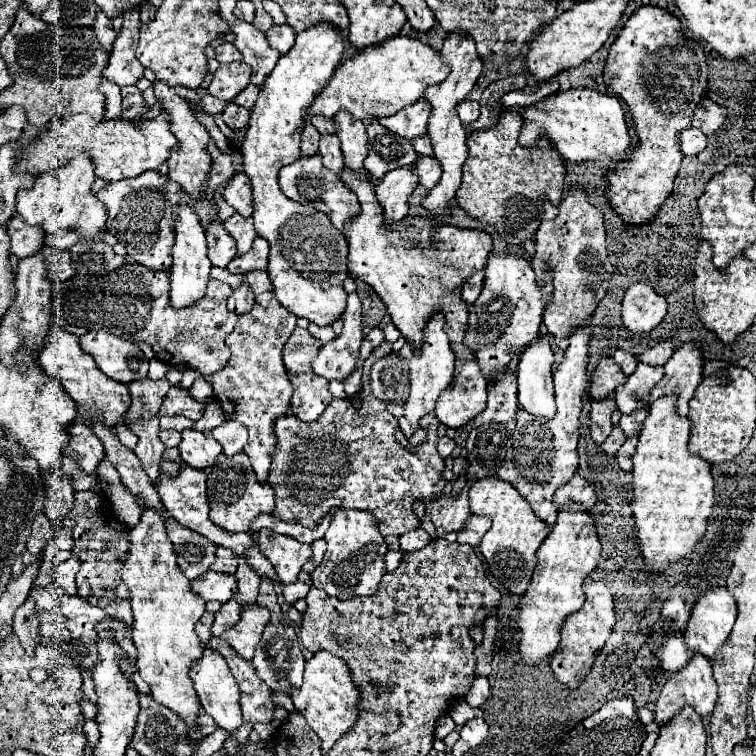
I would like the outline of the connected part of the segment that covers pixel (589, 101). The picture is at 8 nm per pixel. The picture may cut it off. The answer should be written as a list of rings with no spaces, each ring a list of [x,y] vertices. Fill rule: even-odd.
[[[571,88],[567,92],[557,92],[547,100],[525,108],[523,116],[525,124],[521,128],[519,144],[531,146],[545,132],[567,162],[593,162],[601,156],[621,158],[631,148],[631,136],[621,102],[595,90]]]

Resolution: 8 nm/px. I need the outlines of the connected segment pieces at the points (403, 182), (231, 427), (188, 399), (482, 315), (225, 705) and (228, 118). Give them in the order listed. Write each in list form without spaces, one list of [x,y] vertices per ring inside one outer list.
[[[409,166],[389,170],[383,176],[383,182],[375,186],[375,196],[383,208],[383,222],[385,226],[391,226],[407,216],[407,198],[419,184],[417,174],[411,172]]]
[[[225,420],[221,426],[213,428],[211,434],[223,446],[225,456],[235,456],[237,452],[243,450],[243,446],[247,442],[245,426],[241,426],[241,422],[233,422],[233,420]]]
[[[171,386],[169,394],[163,398],[159,416],[185,416],[189,420],[199,420],[205,412],[205,404],[191,396],[191,390]]]
[[[493,254],[489,258],[489,262],[485,266],[483,290],[481,290],[481,296],[471,306],[469,328],[467,328],[467,336],[465,336],[465,346],[469,346],[473,350],[473,354],[477,356],[477,362],[479,362],[485,378],[493,378],[505,370],[505,366],[509,364],[509,350],[511,348],[523,350],[539,334],[543,312],[545,312],[547,302],[551,300],[551,294],[553,294],[551,270],[545,270],[545,284],[539,286],[535,282],[535,272],[533,272],[531,260],[527,260],[523,256],[513,256],[513,254]]]
[[[205,646],[201,660],[197,660],[189,668],[189,678],[195,684],[195,690],[197,690],[197,696],[201,700],[201,706],[217,722],[217,726],[225,728],[231,734],[235,728],[239,728],[243,724],[241,708],[239,708],[239,688],[235,684],[235,678],[229,672],[229,666],[227,666],[225,658],[221,658],[221,654],[217,654],[217,650]]]
[[[227,102],[225,110],[223,110],[223,120],[225,120],[225,124],[227,124],[229,128],[241,130],[241,128],[245,128],[247,122],[249,122],[249,110],[237,106],[235,102]]]

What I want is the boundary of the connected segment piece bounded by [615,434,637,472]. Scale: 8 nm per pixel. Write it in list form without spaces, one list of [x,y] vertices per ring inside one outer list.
[[[637,434],[629,436],[629,438],[623,442],[623,446],[619,448],[617,456],[615,456],[617,462],[619,462],[619,466],[621,466],[621,470],[625,470],[625,472],[631,472],[631,468],[633,468],[631,456],[633,456],[633,452],[635,452],[635,444],[637,444]]]

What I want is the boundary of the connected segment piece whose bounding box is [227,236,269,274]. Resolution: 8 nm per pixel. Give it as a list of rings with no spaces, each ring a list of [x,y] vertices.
[[[255,238],[253,246],[249,252],[235,256],[227,270],[235,272],[235,274],[247,274],[251,270],[267,270],[267,256],[269,256],[269,244],[265,238]]]

